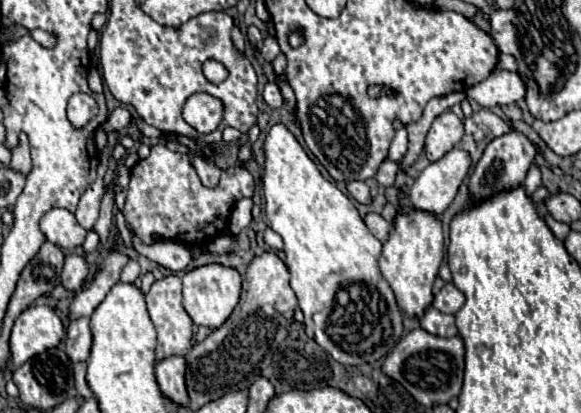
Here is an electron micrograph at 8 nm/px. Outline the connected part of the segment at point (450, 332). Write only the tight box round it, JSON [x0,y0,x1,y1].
[421,308,457,338]

